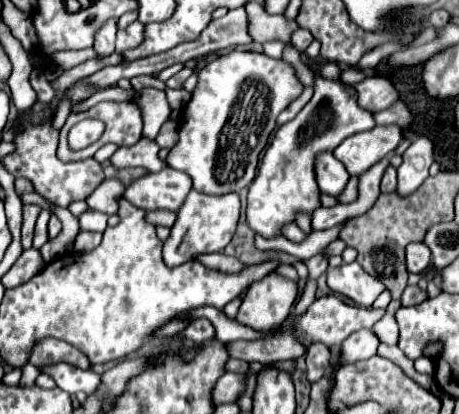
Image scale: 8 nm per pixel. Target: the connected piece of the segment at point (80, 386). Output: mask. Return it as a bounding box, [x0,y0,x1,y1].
[41,364,101,396]

